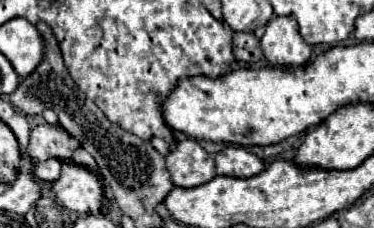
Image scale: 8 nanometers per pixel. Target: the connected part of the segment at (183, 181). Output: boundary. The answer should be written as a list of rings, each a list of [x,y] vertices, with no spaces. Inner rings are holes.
[[[194,139],[180,141],[166,157],[166,165],[178,187],[198,187],[216,177],[214,159]]]

